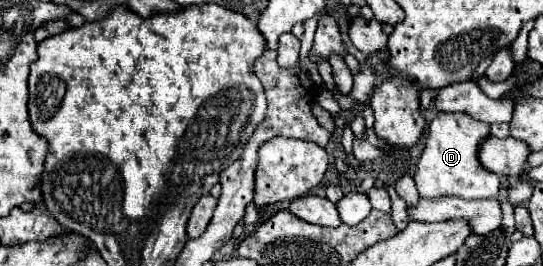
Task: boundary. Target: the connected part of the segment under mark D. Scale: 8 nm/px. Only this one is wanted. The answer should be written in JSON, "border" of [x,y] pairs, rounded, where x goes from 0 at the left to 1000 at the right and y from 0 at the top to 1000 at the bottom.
{"border":[[[808,425],[786,492],[783,568],[764,635],[768,718],[783,748],[849,741],[849,748],[908,748],[919,733],[919,665],[882,620],[882,538],[901,508],[901,470],[882,462],[853,425],[816,432]]]}

